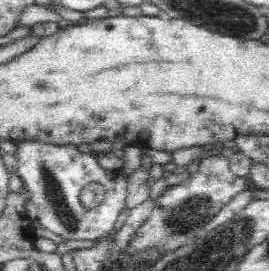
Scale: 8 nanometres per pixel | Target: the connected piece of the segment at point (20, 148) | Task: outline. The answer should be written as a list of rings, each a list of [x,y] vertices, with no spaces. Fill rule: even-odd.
[[[40,141],[16,143],[17,174],[36,205],[37,220],[42,227],[65,240],[95,240],[112,231],[118,215],[125,207],[127,181],[123,168],[106,171],[92,151],[83,153],[74,144],[46,145]],[[88,184],[100,184],[105,196],[96,207],[86,208],[80,202],[81,191]]]

